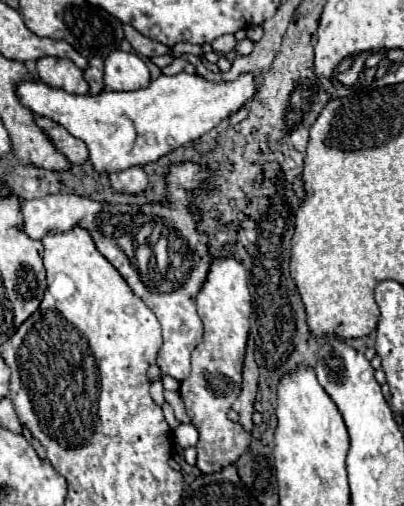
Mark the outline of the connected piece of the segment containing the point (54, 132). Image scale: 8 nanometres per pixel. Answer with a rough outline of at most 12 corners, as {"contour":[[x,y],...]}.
{"contour":[[36,118],[56,148],[72,162],[84,164],[86,144],[58,122]]}

